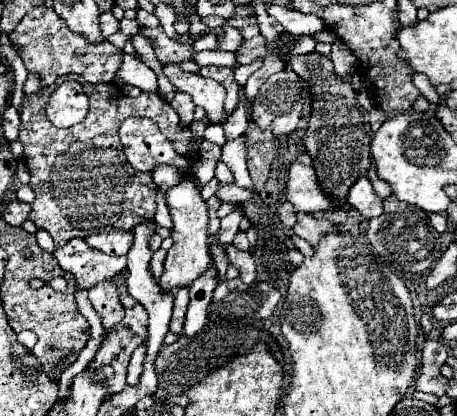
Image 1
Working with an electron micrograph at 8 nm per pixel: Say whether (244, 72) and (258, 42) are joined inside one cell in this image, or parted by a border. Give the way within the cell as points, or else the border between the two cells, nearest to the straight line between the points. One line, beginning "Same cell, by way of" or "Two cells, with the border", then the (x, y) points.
Two cells, with the border (236, 65), (247, 65), (251, 64), (253, 60), (263, 59)

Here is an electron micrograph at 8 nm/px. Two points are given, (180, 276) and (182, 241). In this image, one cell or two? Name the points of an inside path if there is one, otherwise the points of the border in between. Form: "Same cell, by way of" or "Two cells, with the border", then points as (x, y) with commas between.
Same cell, by way of (188, 260)

